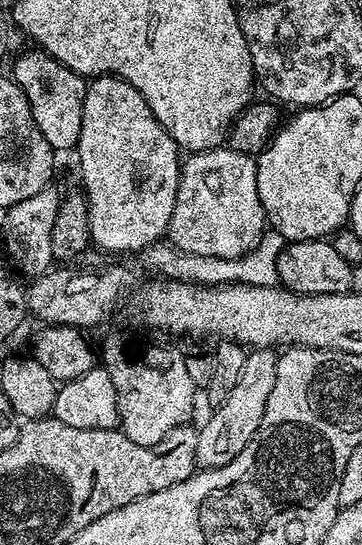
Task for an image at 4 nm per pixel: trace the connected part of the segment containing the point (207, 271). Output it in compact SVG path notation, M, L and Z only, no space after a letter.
M273 229L265 230L260 246L255 248L254 251L245 255L245 257L235 257L234 259L223 259L218 256L212 255L190 255L183 253L179 249L166 241L159 241L150 244L145 249L141 249L135 254L134 261L137 261L140 268L150 272L156 273L152 275L160 276L165 280L190 282L195 285L246 285L246 286L272 286L276 287L279 282L277 275L277 259L278 255L285 247L285 240L279 232Z

